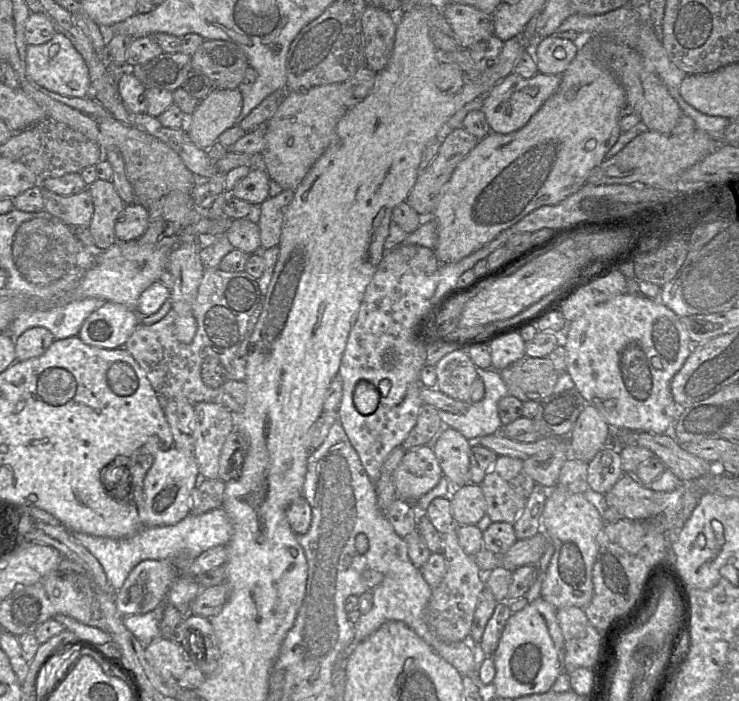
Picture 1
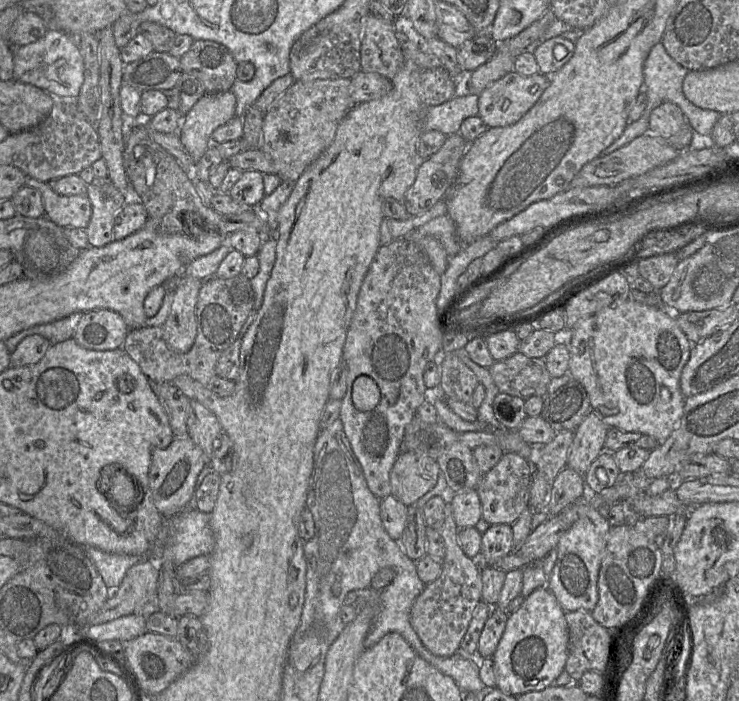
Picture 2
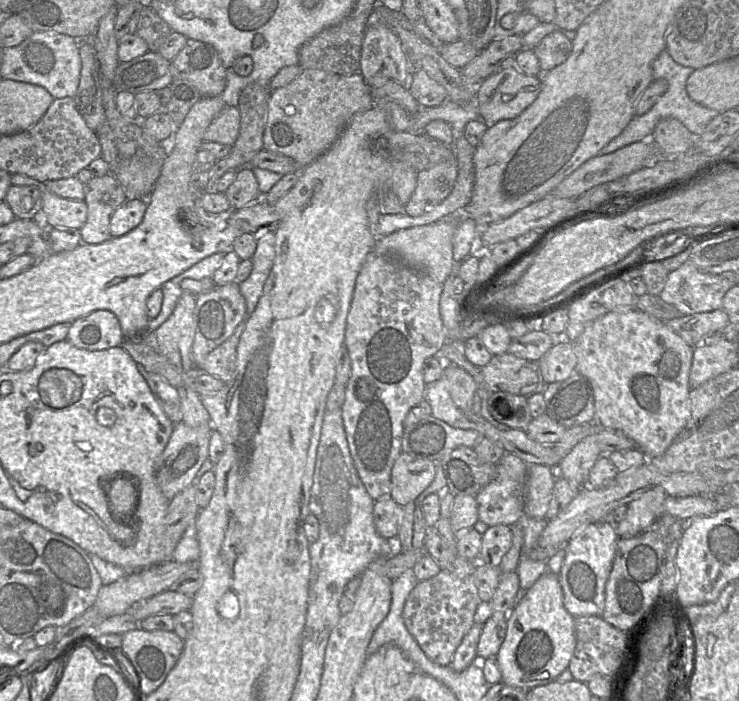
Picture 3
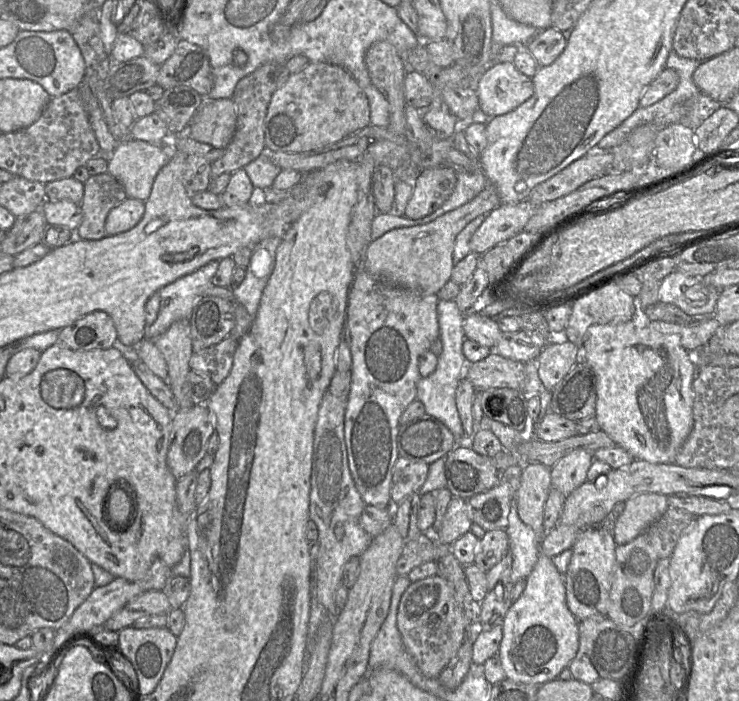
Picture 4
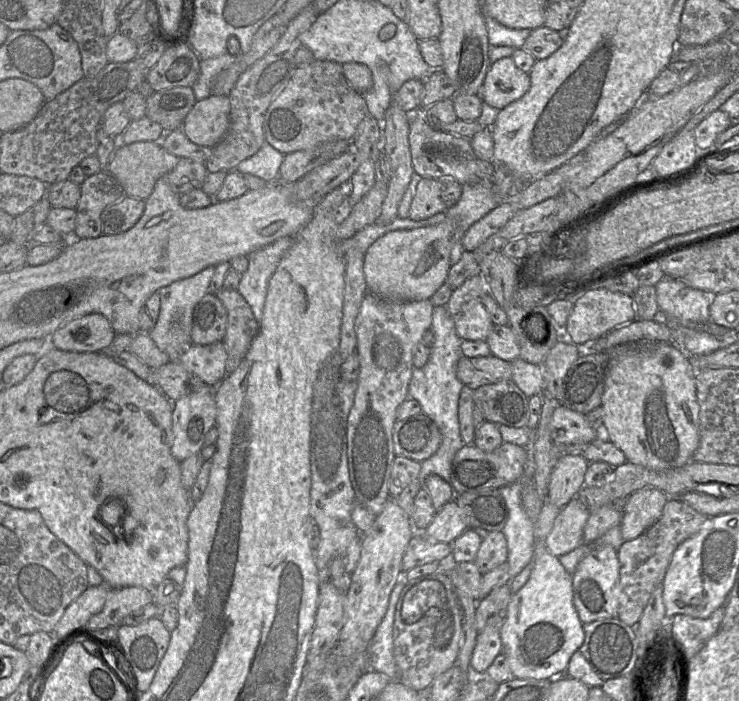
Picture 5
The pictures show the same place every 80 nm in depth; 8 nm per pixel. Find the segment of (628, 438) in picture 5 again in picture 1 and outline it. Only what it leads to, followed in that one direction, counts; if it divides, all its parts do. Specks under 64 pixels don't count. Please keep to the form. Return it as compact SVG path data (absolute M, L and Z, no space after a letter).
M624 293L584 311L559 334L566 350L566 371L587 404L595 407L613 431L669 433L679 415L670 382L692 350L681 319L659 300Z

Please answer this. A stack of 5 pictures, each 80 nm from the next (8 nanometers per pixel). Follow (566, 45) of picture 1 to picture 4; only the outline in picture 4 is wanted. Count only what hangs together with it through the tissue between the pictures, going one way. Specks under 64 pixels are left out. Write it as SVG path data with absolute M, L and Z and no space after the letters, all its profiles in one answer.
M549 27L538 31L526 48L539 66L548 66L559 57L566 45L567 40L562 32Z

